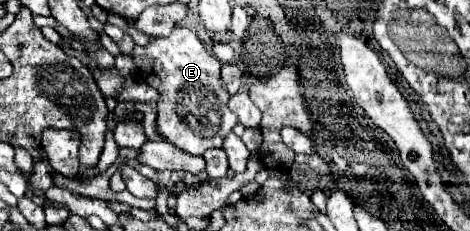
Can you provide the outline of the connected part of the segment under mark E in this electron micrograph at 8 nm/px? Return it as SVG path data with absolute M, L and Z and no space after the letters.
M176 26L168 38L150 40L146 46L134 46L132 60L142 82L158 90L158 128L188 154L204 154L210 148L222 148L222 140L236 126L236 114L228 110L230 94L220 78L218 58L204 48L200 38L182 26Z

